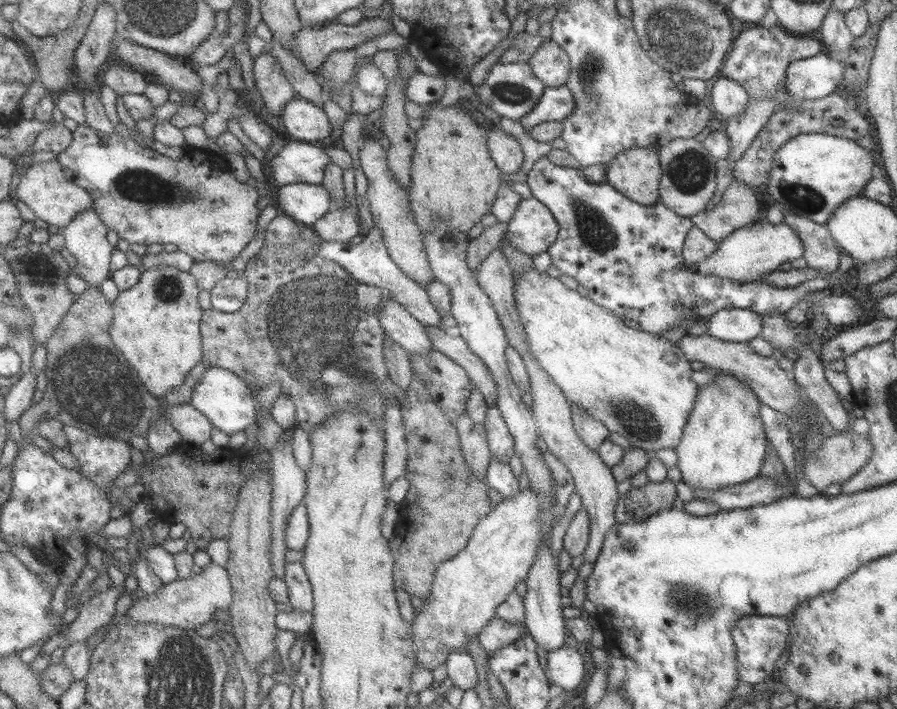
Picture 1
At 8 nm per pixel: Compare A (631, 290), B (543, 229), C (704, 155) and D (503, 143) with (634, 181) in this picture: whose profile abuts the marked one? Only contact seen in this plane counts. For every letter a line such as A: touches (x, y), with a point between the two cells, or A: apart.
A: touches (628, 197)
B: apart
C: touches (659, 176)
D: apart

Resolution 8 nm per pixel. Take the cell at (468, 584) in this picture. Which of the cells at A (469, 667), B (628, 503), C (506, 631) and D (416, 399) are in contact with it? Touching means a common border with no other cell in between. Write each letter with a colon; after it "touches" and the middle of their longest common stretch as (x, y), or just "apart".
A: touches (451, 650)
B: apart
C: touches (484, 625)
D: touches (454, 554)

